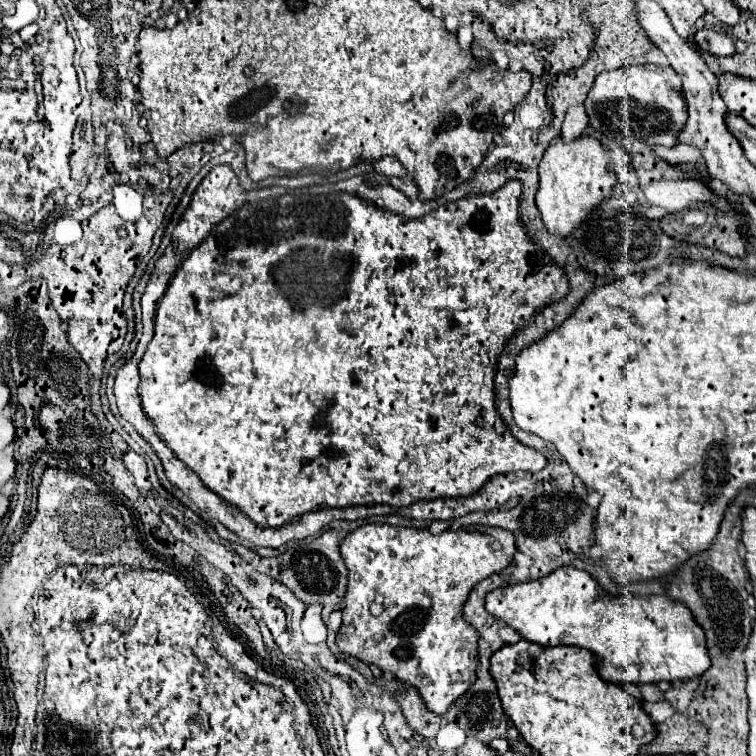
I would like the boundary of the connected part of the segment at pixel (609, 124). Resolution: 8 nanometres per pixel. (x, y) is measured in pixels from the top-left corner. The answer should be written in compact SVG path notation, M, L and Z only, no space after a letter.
M633 64L611 72L601 72L585 98L591 126L609 138L643 138L655 146L675 146L687 122L687 102L683 100L681 78L671 66Z

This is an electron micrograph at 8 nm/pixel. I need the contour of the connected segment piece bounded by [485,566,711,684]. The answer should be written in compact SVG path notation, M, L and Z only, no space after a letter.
M561 566L529 582L497 588L487 594L485 608L515 628L525 640L545 646L579 646L599 658L599 674L607 682L657 684L661 680L697 678L711 666L705 632L683 602L665 594L613 598L585 570Z

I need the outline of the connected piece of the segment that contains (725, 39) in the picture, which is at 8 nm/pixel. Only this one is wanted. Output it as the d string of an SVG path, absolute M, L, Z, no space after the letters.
M703 28L699 32L695 32L695 42L709 52L715 52L717 56L729 56L735 52L735 40L719 30L711 30L711 28Z

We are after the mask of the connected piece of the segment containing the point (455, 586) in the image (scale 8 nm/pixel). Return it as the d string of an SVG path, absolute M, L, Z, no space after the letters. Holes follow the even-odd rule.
M363 524L359 528L355 528L343 542L341 542L341 556L349 568L349 586L347 586L347 594L345 594L345 606L343 606L343 624L341 624L341 630L337 634L337 646L353 656L353 658L359 658L367 664L375 664L379 666L383 672L391 672L395 674L399 680L403 680L405 684L411 684L415 686L427 708L435 714L445 714L447 708L461 696L469 690L469 686L477 680L477 664L479 664L479 658L477 658L477 642L479 642L479 632L469 626L465 620L463 620L463 604L467 602L467 596L469 592L473 590L473 586L485 578L489 578L491 574L495 572L501 572L503 568L507 568L513 560L513 554L517 552L517 546L515 546L515 538L511 536L511 532L507 530L501 530L501 528L489 528L489 526L467 526L467 528L459 528L459 530L445 530L441 534L431 534L427 528L405 528L405 526L389 526L389 524ZM377 592L379 592L379 616L373 616L371 612L371 604L375 602L377 598Z

